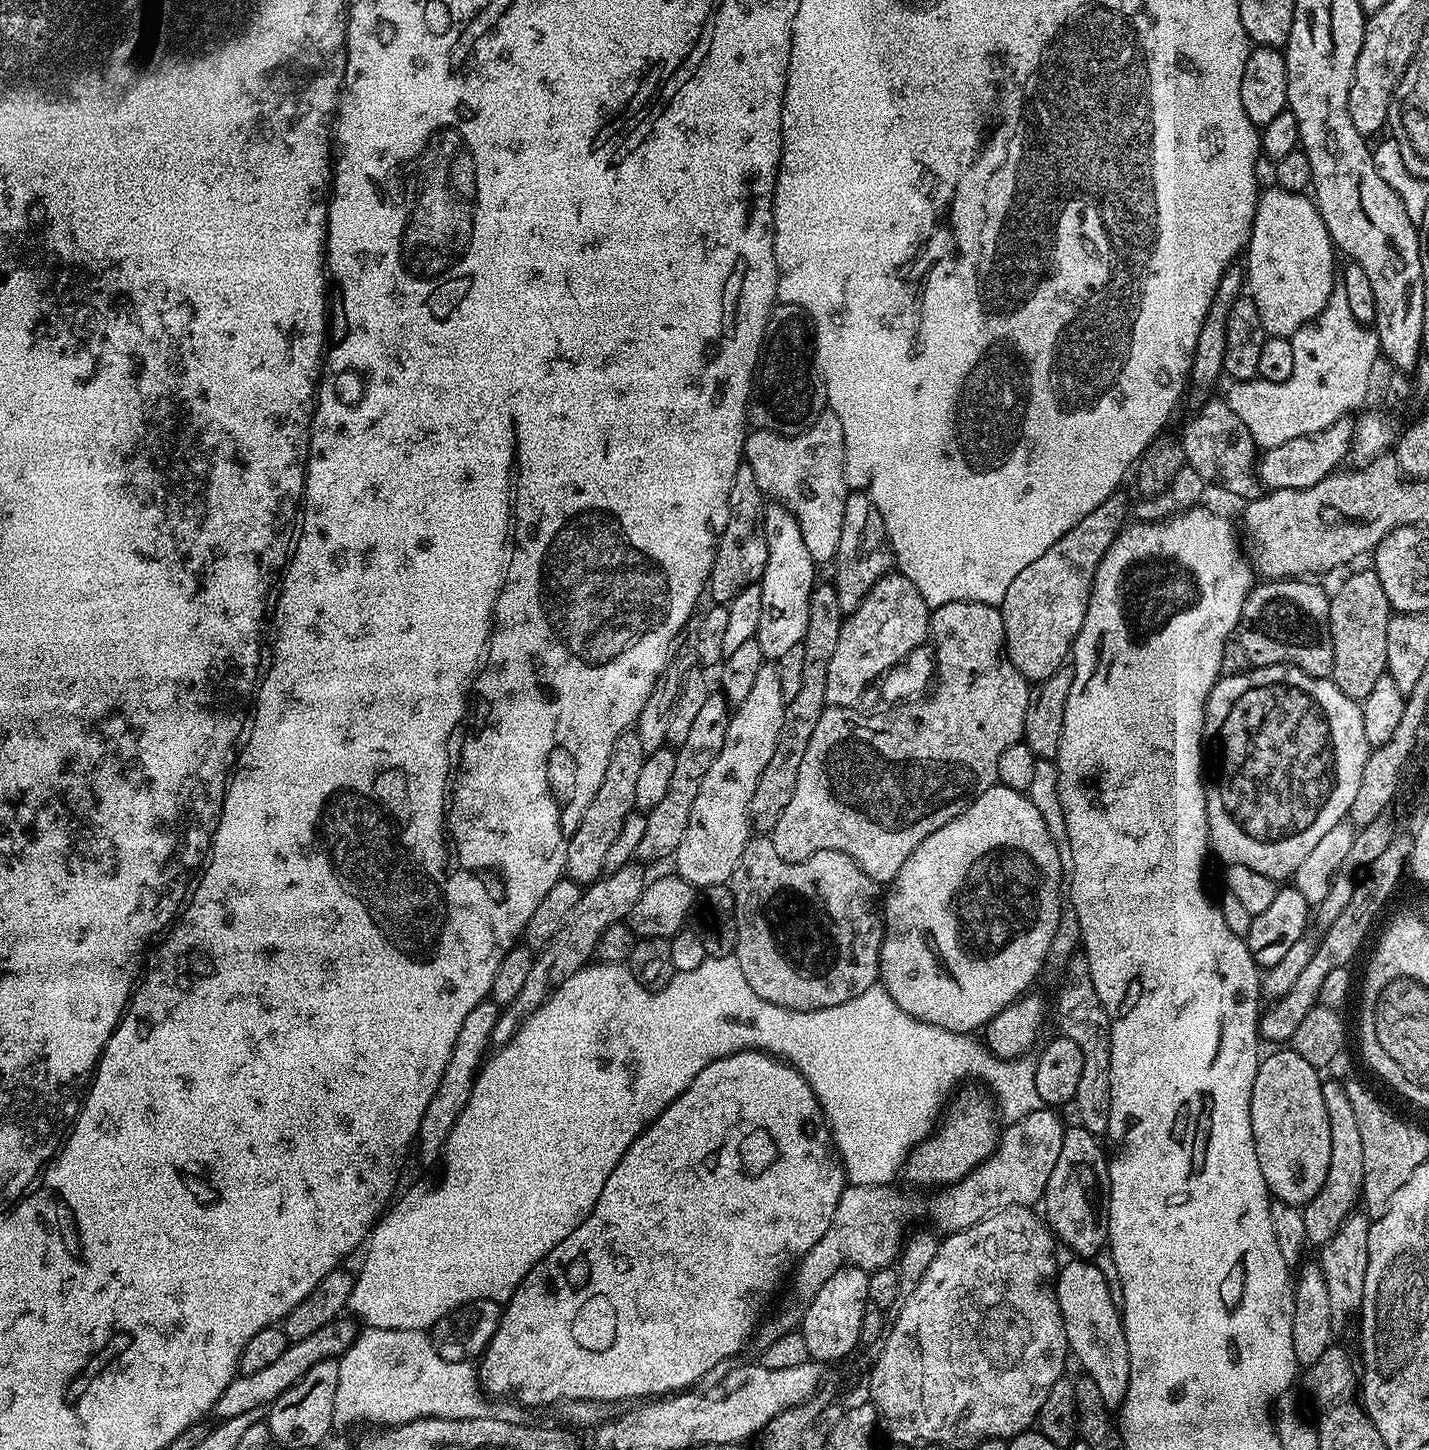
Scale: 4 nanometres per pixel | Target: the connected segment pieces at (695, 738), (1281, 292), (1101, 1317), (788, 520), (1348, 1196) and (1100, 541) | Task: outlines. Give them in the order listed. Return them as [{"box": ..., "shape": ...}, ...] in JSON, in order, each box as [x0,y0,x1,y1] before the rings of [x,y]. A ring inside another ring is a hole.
[{"box":[639,694,730,860],"shape":[[[710,694],[694,722],[690,722],[690,730],[686,738],[675,749],[676,765],[674,775],[670,777],[670,790],[666,790],[666,798],[658,802],[658,806],[647,809],[646,834],[642,834],[639,859],[652,860],[655,856],[675,853],[682,842],[682,834],[686,834],[686,826],[690,822],[690,810],[694,806],[694,798],[698,798],[698,790],[702,786],[702,778],[706,778],[706,770],[718,758],[718,750],[724,745],[724,735],[728,729],[730,705],[723,695]],[[729,711],[729,712],[728,712]]]},{"box":[1246,186,1336,338],"shape":[[[1271,186],[1259,193],[1256,201],[1256,217],[1252,223],[1252,237],[1248,239],[1246,257],[1246,288],[1258,310],[1260,327],[1268,336],[1291,338],[1305,324],[1311,324],[1318,313],[1328,305],[1332,297],[1332,271],[1336,268],[1334,245],[1320,212],[1307,195],[1288,192],[1279,186]]]},{"box":[1054,1258,1130,1406],"shape":[[[1072,1258],[1069,1264],[1059,1269],[1054,1281],[1056,1301],[1062,1314],[1062,1322],[1066,1326],[1066,1338],[1074,1360],[1077,1360],[1084,1369],[1083,1375],[1094,1378],[1098,1391],[1102,1393],[1102,1402],[1110,1406],[1119,1406],[1124,1403],[1126,1390],[1130,1386],[1130,1350],[1126,1346],[1126,1334],[1121,1309],[1110,1294],[1107,1280],[1101,1270],[1091,1259]]]},{"box":[756,502,818,662],"shape":[[[772,502],[764,510],[764,529],[766,530],[766,542],[768,543],[768,561],[764,576],[760,580],[762,590],[762,619],[758,622],[756,641],[762,650],[762,654],[772,662],[780,659],[786,650],[792,649],[802,643],[808,625],[810,614],[810,598],[812,589],[817,583],[816,571],[818,565],[810,558],[810,550],[806,550],[806,542],[802,542],[802,530],[792,513],[779,502]]]},{"box":[1302,1079,1364,1246],"shape":[[[1325,1079],[1322,1083],[1322,1094],[1330,1118],[1330,1170],[1326,1170],[1326,1182],[1322,1182],[1322,1190],[1302,1208],[1307,1243],[1316,1244],[1315,1246],[1323,1246],[1334,1238],[1340,1225],[1361,1203],[1364,1191],[1362,1134],[1358,1130],[1358,1118],[1354,1118],[1354,1106],[1350,1106],[1350,1098],[1341,1081]]]},{"box":[998,492,1129,682],"shape":[[[1113,492],[1102,506],[1090,510],[1078,526],[1062,534],[1042,558],[1030,562],[1030,566],[1010,582],[1006,598],[998,605],[1004,623],[1006,658],[1030,682],[1050,678],[1065,667],[1069,659],[1072,643],[1086,618],[1098,562],[1102,562],[1106,550],[1110,550],[1114,538],[1129,519],[1128,500],[1122,493]]]}]

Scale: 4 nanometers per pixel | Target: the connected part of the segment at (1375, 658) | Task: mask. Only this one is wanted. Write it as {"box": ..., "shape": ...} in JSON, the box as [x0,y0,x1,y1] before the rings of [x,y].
{"box":[1330,571,1394,701],"shape":[[[1375,571],[1356,572],[1348,576],[1340,584],[1340,589],[1331,593],[1330,606],[1330,638],[1334,666],[1331,681],[1351,700],[1363,701],[1370,690],[1374,690],[1374,682],[1386,674],[1388,659],[1386,658],[1386,630],[1388,621],[1394,611],[1388,604],[1386,593],[1382,590],[1380,579]]]}

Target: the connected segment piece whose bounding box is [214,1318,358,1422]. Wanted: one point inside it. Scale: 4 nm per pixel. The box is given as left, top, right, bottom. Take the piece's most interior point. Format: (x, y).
(259, 1390)

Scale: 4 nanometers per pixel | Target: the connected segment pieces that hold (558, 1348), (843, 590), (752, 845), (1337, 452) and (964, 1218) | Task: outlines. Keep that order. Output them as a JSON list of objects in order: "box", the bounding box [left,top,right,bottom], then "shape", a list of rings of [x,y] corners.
[{"box":[478,1050,845,1404],"shape":[[[741,1050],[732,1052],[729,1056],[719,1056],[716,1060],[710,1061],[692,1079],[692,1083],[688,1085],[688,1089],[674,1102],[670,1102],[670,1106],[666,1106],[666,1110],[662,1110],[662,1114],[656,1117],[641,1132],[640,1137],[628,1147],[626,1154],[622,1156],[618,1162],[618,1166],[610,1174],[610,1178],[606,1178],[606,1186],[602,1186],[602,1194],[598,1194],[598,1202],[594,1206],[592,1213],[582,1222],[582,1226],[578,1226],[570,1235],[562,1238],[562,1242],[558,1242],[558,1246],[554,1246],[554,1250],[550,1250],[550,1254],[546,1254],[541,1258],[528,1271],[526,1278],[522,1278],[522,1282],[514,1289],[511,1296],[508,1297],[500,1313],[500,1324],[496,1327],[494,1338],[484,1350],[482,1357],[484,1365],[480,1364],[478,1368],[479,1381],[483,1391],[488,1394],[490,1392],[516,1392],[517,1398],[524,1404],[552,1404],[555,1400],[560,1400],[559,1402],[567,1402],[569,1400],[599,1400],[601,1402],[609,1402],[608,1400],[636,1400],[639,1396],[648,1396],[644,1398],[664,1398],[669,1394],[680,1394],[685,1390],[691,1389],[691,1384],[698,1383],[707,1372],[714,1371],[716,1364],[730,1359],[731,1356],[738,1355],[743,1350],[744,1343],[751,1336],[753,1339],[754,1333],[758,1328],[758,1321],[761,1319],[760,1307],[779,1290],[780,1283],[784,1280],[784,1275],[786,1275],[785,1280],[789,1275],[790,1266],[795,1265],[801,1257],[807,1255],[818,1240],[826,1234],[826,1230],[834,1218],[834,1212],[838,1210],[838,1204],[845,1187],[844,1164],[840,1160],[840,1153],[836,1151],[836,1145],[832,1142],[832,1132],[828,1129],[828,1122],[824,1118],[824,1112],[820,1108],[820,1103],[814,1094],[814,1090],[809,1086],[806,1078],[798,1069],[792,1067],[791,1064],[785,1062],[783,1059],[777,1058],[763,1050]]]},{"box":[834,490,886,614],"shape":[[[863,490],[849,491],[846,498],[846,518],[842,518],[842,538],[838,538],[838,550],[834,561],[834,567],[837,568],[834,583],[844,613],[851,614],[863,602],[865,594],[876,585],[876,581],[885,576],[886,568],[882,565],[868,564],[868,559],[880,547],[885,547],[885,544],[886,533],[880,508],[874,506],[869,493]]]},{"box":[730,834,884,1012],"shape":[[[756,834],[749,839],[748,845],[742,850],[742,858],[732,871],[730,887],[736,903],[736,961],[742,966],[742,974],[746,974],[746,982],[760,998],[774,1002],[783,1008],[799,1012],[813,1012],[830,1006],[838,1006],[842,1002],[850,1002],[850,998],[858,998],[866,990],[877,987],[880,974],[880,947],[884,937],[884,922],[881,909],[878,907],[876,881],[870,879],[861,868],[846,854],[838,850],[818,850],[818,854],[810,854],[802,862],[786,862],[778,858],[771,839],[764,834]]]},{"box":[1258,415,1357,489],"shape":[[[1351,415],[1336,420],[1326,430],[1313,436],[1299,436],[1282,446],[1267,449],[1258,460],[1258,479],[1265,489],[1308,488],[1333,475],[1340,462],[1352,451],[1352,437],[1356,434],[1357,421]]]},{"box":[932,1110,1066,1233],"shape":[[[1041,1110],[1021,1120],[1011,1121],[1008,1128],[1003,1129],[996,1151],[992,1155],[965,1174],[963,1180],[957,1180],[955,1184],[941,1187],[937,1191],[940,1193],[932,1200],[932,1220],[941,1228],[941,1233],[960,1232],[994,1214],[1005,1212],[1008,1208],[1032,1208],[1043,1201],[1046,1182],[1050,1182],[1050,1174],[1058,1162],[1058,1154],[1062,1154],[1062,1138],[1066,1131],[1066,1124],[1052,1112],[1055,1111]]]}]

